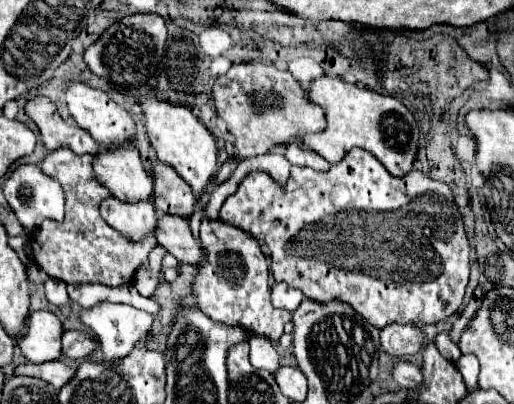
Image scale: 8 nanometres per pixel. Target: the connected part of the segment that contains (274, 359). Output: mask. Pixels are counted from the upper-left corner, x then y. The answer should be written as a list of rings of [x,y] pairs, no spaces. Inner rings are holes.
[[[251,336],[249,346],[251,346],[251,364],[255,368],[265,368],[271,374],[279,370],[279,354],[271,344],[271,340],[263,336]]]

